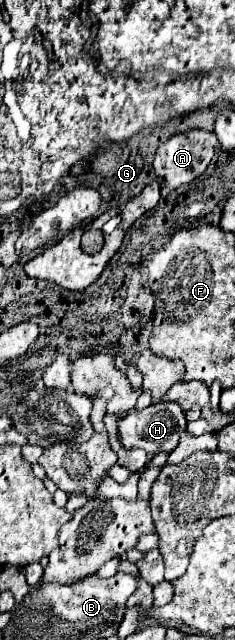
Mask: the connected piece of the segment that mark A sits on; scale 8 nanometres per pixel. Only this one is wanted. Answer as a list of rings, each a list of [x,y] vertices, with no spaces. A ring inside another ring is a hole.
[[[199,129],[181,133],[181,135],[173,135],[169,141],[165,141],[157,149],[155,159],[153,159],[153,169],[155,169],[157,177],[161,179],[161,195],[167,197],[171,191],[195,181],[207,169],[215,147],[217,147],[215,135],[209,131],[199,131]]]

